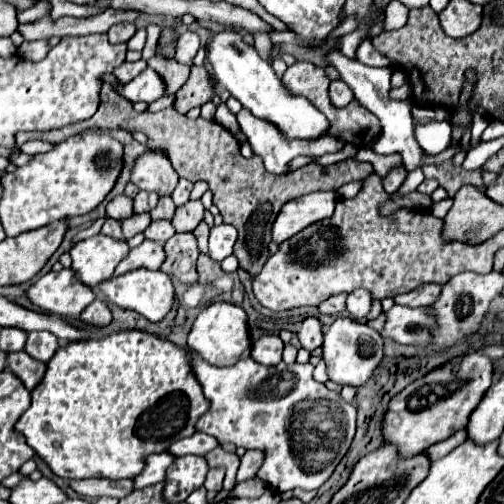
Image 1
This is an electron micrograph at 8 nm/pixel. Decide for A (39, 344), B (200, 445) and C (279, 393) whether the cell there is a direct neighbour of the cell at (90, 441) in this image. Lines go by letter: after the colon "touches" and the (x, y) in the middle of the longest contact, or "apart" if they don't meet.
A: touches (53, 355)
B: touches (179, 439)
C: touches (202, 392)

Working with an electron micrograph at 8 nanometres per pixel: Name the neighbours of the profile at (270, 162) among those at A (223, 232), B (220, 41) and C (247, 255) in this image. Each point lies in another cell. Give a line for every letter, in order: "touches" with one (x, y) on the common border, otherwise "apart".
A: apart
B: touches (278, 127)
C: touches (266, 168)

